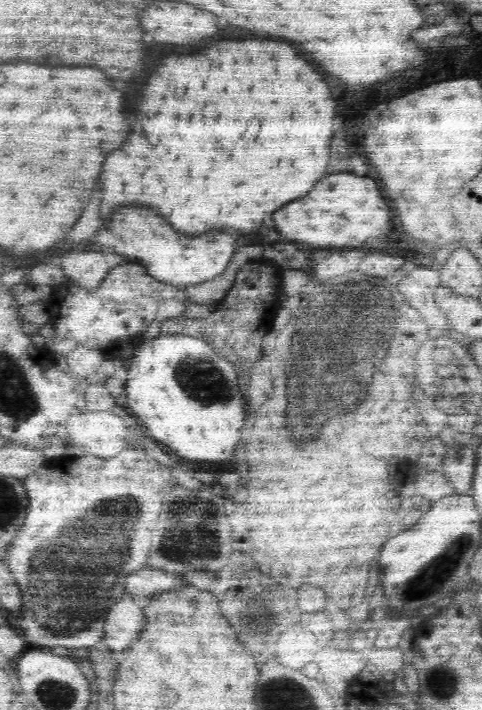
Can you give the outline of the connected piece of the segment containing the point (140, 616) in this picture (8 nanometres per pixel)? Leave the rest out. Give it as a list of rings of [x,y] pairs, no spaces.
[[[126,593],[110,607],[104,622],[104,636],[101,646],[110,649],[117,656],[138,639],[144,628],[144,600]]]

